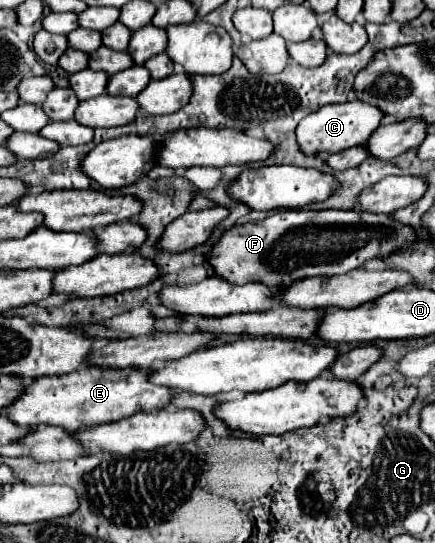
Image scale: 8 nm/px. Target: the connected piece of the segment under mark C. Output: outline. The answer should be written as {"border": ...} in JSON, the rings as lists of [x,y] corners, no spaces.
{"border":[[[357,100],[345,102],[345,104],[331,104],[331,106],[323,106],[317,112],[305,116],[299,122],[295,134],[297,134],[299,148],[305,156],[333,154],[333,152],[341,152],[351,146],[363,146],[369,140],[369,136],[377,130],[381,118],[383,118],[383,112],[379,108],[357,102]]]}

